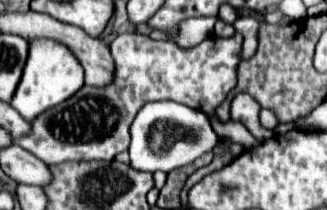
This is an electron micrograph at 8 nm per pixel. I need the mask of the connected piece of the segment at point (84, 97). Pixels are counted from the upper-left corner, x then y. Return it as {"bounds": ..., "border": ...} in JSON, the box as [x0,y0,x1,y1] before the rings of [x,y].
{"bounds":[16,32,242,164],"border":[[[238,32],[232,38],[206,38],[190,50],[180,50],[172,42],[152,40],[144,34],[118,34],[110,44],[116,62],[114,82],[106,88],[80,88],[66,102],[34,118],[30,134],[16,138],[16,144],[46,164],[60,164],[66,160],[112,160],[116,154],[128,150],[130,124],[146,102],[176,100],[214,116],[214,108],[222,104],[228,90],[236,86],[240,46],[242,36]]]}

